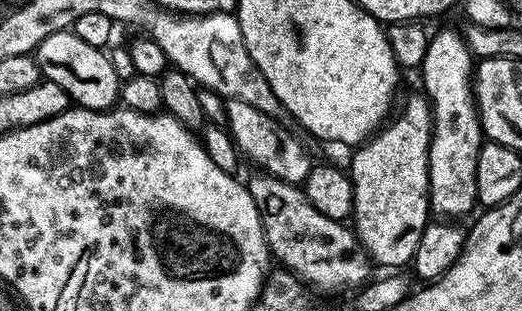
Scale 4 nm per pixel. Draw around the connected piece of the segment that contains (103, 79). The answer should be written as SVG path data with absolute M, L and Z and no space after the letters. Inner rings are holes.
M73 31L49 35L35 48L34 59L46 80L57 83L80 109L110 109L119 101L121 80L103 49L89 47Z

